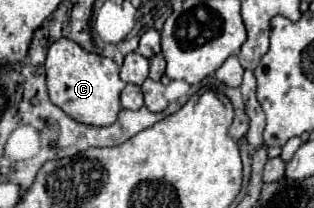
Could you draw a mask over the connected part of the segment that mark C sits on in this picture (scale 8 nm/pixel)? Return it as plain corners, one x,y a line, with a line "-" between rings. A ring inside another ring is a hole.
58,39
50,45
46,57
46,85
50,93
50,101
60,107
72,119
86,125
112,125
122,109
120,93
124,89
124,81
118,77
120,67
102,55
84,51
78,43
70,39

